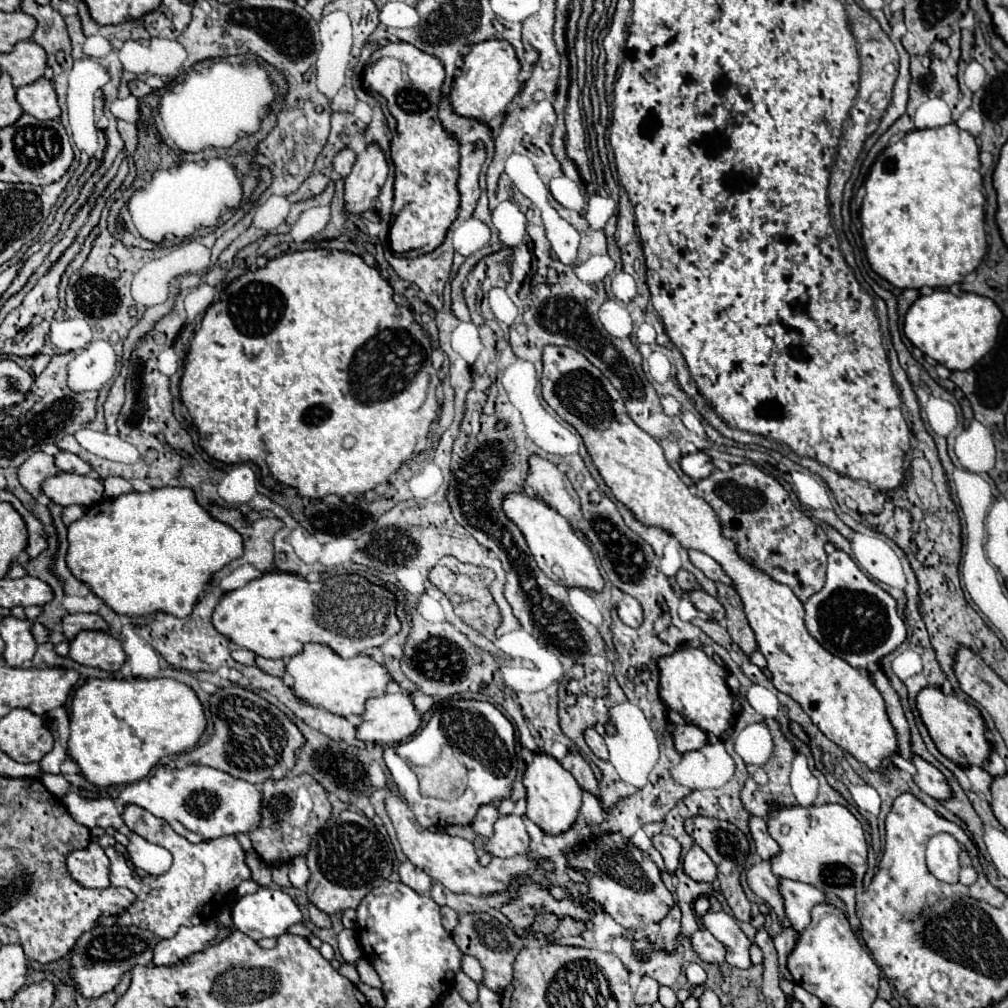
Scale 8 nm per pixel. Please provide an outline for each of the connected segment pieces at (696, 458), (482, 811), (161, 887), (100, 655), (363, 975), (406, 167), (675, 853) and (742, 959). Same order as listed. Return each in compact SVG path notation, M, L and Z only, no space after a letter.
M698 451L694 455L684 455L682 457L682 471L686 475L690 475L692 479L706 479L714 471L712 459L704 451Z
M482 805L480 809L478 809L478 815L476 815L476 819L472 821L472 829L478 833L478 835L482 835L482 837L492 837L494 835L494 829L492 829L492 825L494 825L494 821L498 819L498 809L494 807L494 805Z
M154 817L154 839L164 839L164 849L168 849L174 857L172 867L158 877L138 877L132 869L128 869L122 853L114 851L114 847L106 847L106 855L110 857L110 881L114 887L126 887L136 895L136 907L130 907L126 913L120 915L118 925L138 925L144 929L150 929L156 937L160 939L168 939L174 937L174 933L178 931L178 927L182 925L200 925L204 921L204 913L208 919L212 919L214 911L216 911L216 903L222 903L228 899L230 891L234 891L242 881L250 879L250 869L246 865L246 851L242 849L240 841L236 835L224 835L212 841L200 841L200 843L190 843L188 839L184 839L182 835L178 835L164 819Z
M80 631L70 643L68 657L104 671L118 671L126 661L122 641L108 631Z
M364 957L358 959L358 961L356 961L356 969L358 969L358 973L360 973L360 981L362 981L362 983L366 983L368 987L382 989L382 981L380 981L376 969L370 965L370 961L366 961Z
M404 41L388 43L378 51L374 51L374 55L370 57L370 65L366 67L364 73L364 89L370 93L380 93L388 101L388 111L396 119L396 135L390 147L392 161L396 165L396 181L394 181L394 207L392 207L392 221L388 235L390 245L396 253L406 253L410 249L422 249L422 247L436 249L444 241L452 221L458 217L460 193L456 189L456 183L458 183L460 143L442 127L438 119L442 85L444 85L442 61Z
M660 833L660 835L652 837L652 843L662 853L664 863L666 863L666 871L674 873L680 865L680 843L666 833Z
M700 897L696 901L696 913L702 921L702 925L714 933L714 937L718 937L718 941L722 941L726 945L726 961L732 967L738 969L748 969L752 967L750 963L750 945L752 941L742 933L742 929L738 927L736 919L724 911L708 911L710 903L706 897Z

